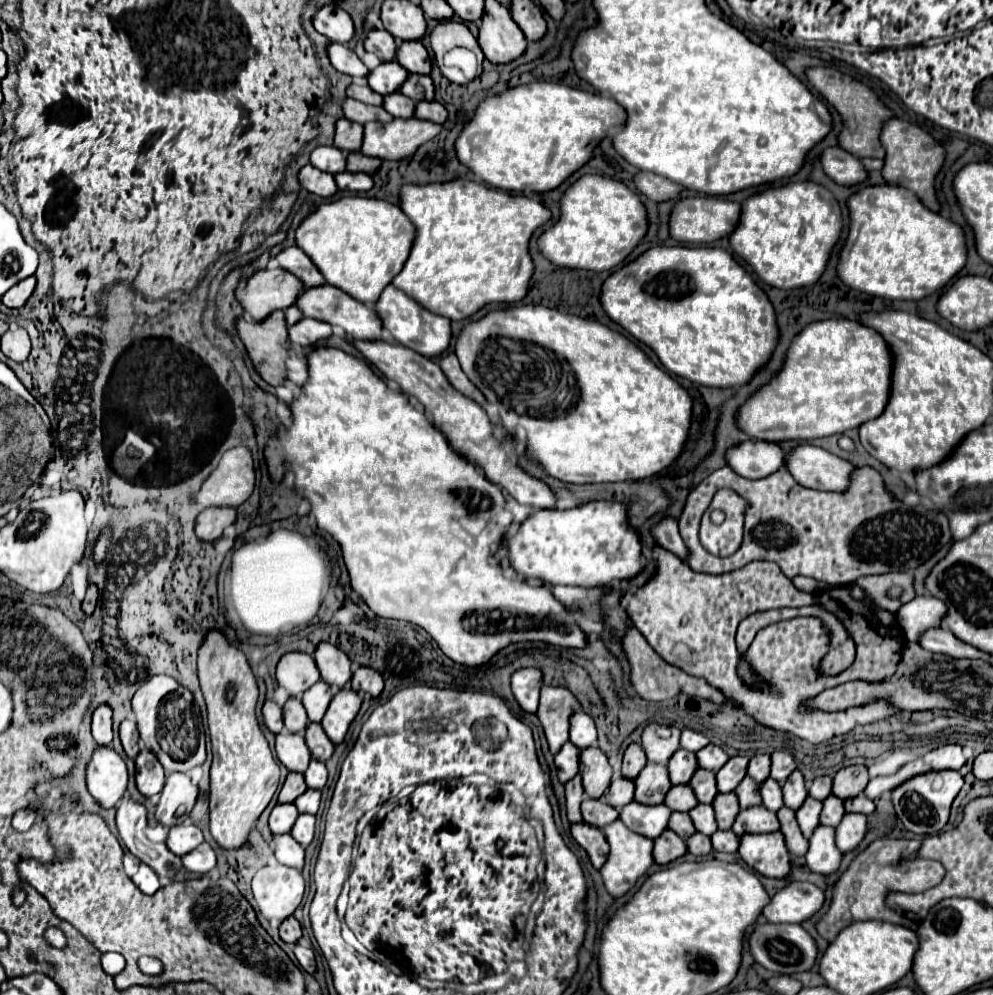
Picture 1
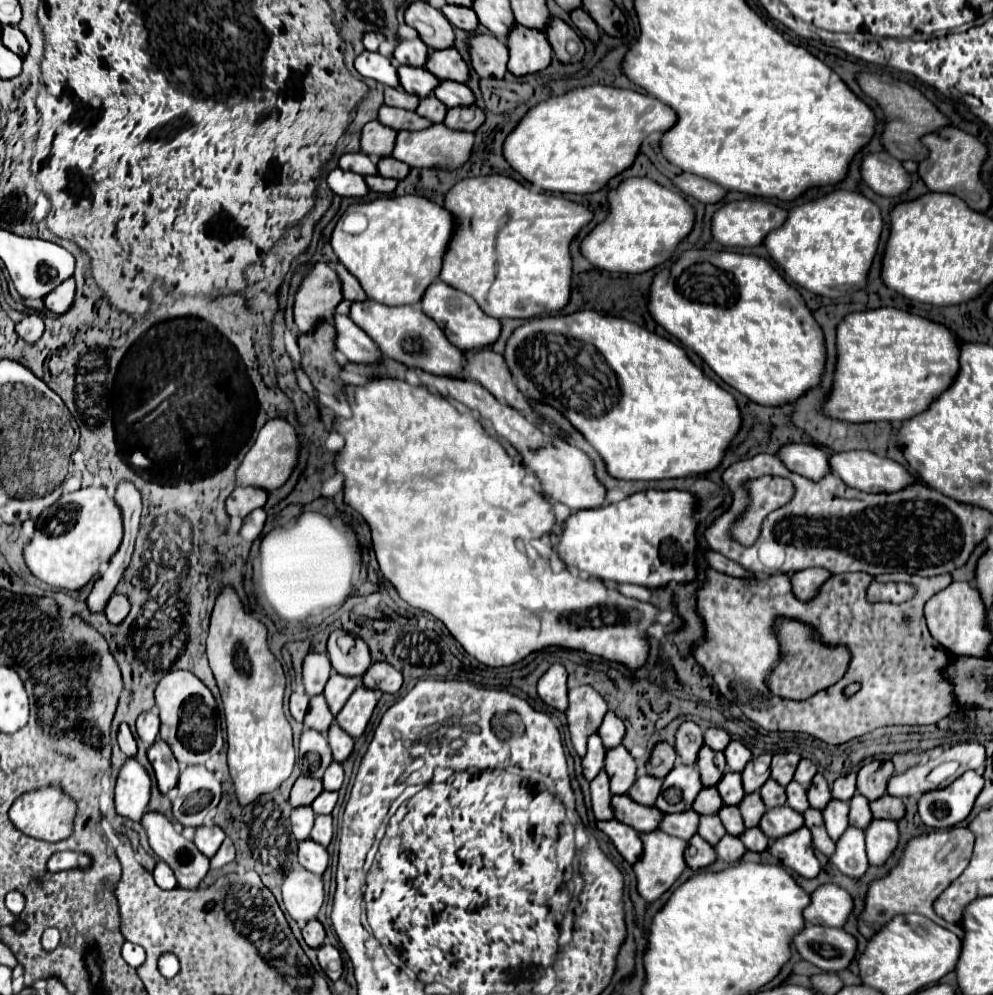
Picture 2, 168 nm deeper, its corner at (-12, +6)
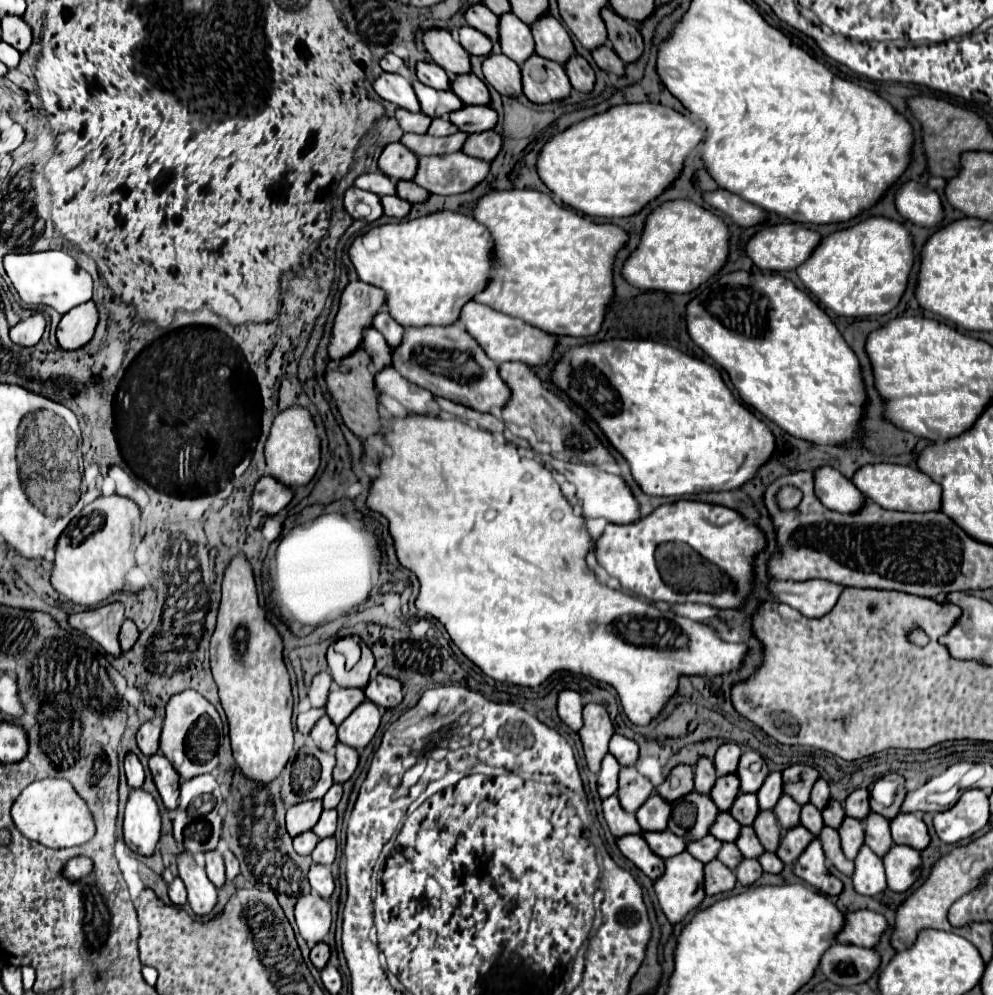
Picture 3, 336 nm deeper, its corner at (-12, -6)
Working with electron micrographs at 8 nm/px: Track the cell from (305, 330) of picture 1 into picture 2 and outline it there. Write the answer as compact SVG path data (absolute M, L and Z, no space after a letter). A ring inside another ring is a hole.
M333 316L335 326L335 348L345 354L351 362L379 362L381 352L375 342L349 318L349 316Z

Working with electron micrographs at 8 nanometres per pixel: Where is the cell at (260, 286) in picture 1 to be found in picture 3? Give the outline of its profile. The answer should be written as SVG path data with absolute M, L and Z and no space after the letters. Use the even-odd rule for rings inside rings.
M361 280L351 282L343 296L339 314L333 326L333 338L329 344L329 356L333 360L343 360L351 356L357 348L363 346L363 332L371 326L373 318L381 308L385 308L385 292ZM369 300L371 300L371 314L369 314Z

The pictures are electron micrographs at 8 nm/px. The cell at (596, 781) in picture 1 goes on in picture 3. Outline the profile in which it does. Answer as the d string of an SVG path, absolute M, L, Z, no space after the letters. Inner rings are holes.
M635 766L621 770L617 796L627 812L637 812L645 804L645 800L653 794L655 794L655 786L643 774L639 774Z

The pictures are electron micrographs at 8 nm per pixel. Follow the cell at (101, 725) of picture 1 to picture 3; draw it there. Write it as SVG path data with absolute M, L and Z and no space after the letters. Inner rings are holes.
M127 754L127 758L125 758L125 775L129 788L141 788L143 786L144 768L135 754Z

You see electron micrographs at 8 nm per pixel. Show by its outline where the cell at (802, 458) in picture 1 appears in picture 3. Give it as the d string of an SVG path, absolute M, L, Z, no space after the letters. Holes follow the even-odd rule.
M899 464L865 466L857 470L853 482L865 496L869 496L875 504L887 510L899 510L899 512L939 512L941 510L941 486L935 484L925 472L913 466L899 466Z

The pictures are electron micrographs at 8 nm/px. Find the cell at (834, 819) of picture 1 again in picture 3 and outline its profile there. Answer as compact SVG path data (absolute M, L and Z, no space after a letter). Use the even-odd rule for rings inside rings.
M871 812L871 816L867 816L867 820L865 820L865 828L867 828L867 846L877 856L883 858L889 852L889 848L893 846L889 820L875 814L875 812Z

